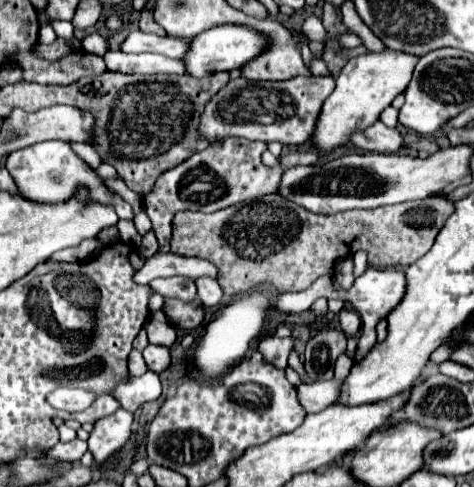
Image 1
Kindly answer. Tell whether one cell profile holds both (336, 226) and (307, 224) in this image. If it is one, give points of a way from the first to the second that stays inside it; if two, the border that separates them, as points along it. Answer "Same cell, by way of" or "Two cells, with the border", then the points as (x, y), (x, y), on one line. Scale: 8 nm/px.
Same cell, by way of (332, 232)

